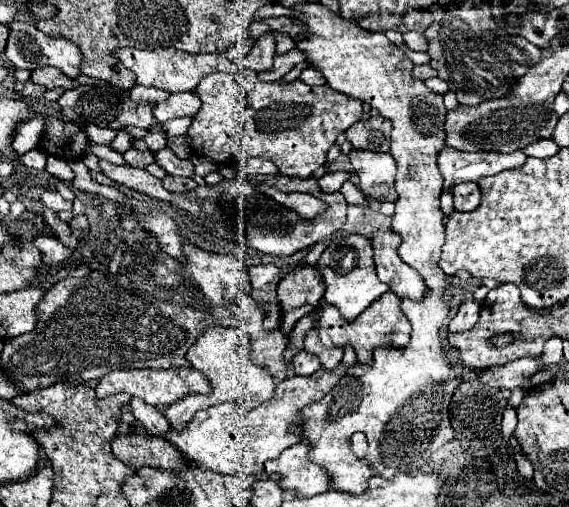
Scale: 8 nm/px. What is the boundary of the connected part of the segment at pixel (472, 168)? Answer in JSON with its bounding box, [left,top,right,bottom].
[439,147,527,215]

